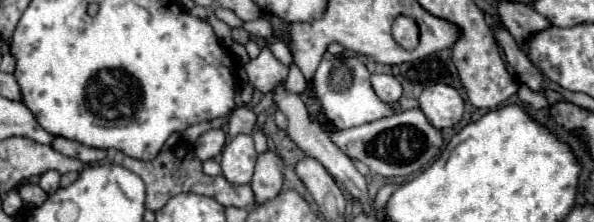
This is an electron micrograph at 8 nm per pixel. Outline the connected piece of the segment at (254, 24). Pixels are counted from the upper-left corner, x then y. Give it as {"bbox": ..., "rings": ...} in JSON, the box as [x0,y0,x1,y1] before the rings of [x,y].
{"bbox":[243,17,273,39],"rings":[[[259,17],[259,19],[255,19],[255,21],[243,23],[243,29],[245,29],[249,35],[253,35],[255,39],[265,39],[265,37],[273,35],[273,27],[271,27],[271,23],[269,23],[265,17]]]}

